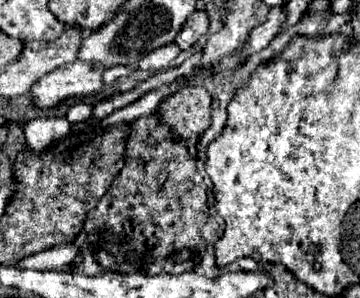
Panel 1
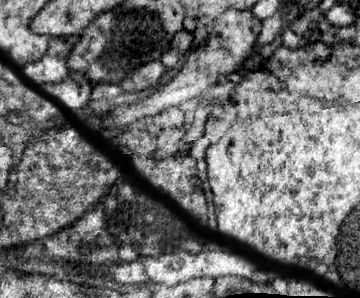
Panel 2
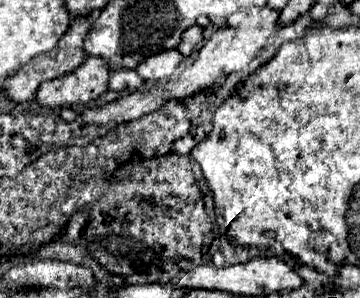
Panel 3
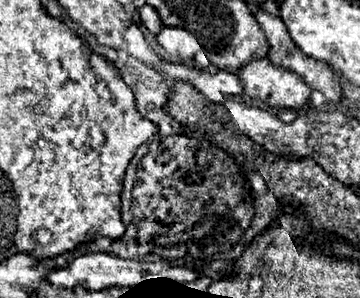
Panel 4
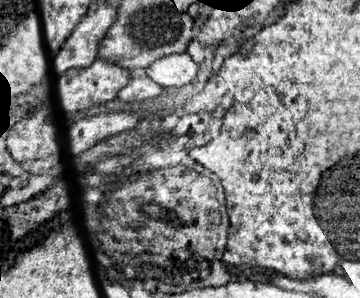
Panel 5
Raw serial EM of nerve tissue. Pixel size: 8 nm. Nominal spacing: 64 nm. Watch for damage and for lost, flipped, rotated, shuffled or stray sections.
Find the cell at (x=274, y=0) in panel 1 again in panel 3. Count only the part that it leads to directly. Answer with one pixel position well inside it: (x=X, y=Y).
(x=279, y=1)

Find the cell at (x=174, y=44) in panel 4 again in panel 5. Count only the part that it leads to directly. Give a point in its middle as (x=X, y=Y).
(x=176, y=71)

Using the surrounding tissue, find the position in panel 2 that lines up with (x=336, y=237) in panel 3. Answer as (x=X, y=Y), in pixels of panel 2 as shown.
(x=324, y=263)

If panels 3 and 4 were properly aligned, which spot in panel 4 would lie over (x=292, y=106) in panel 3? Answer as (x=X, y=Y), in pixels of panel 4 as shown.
(x=52, y=83)

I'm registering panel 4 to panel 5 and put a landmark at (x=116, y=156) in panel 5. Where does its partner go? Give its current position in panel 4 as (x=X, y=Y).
(x=222, y=124)

